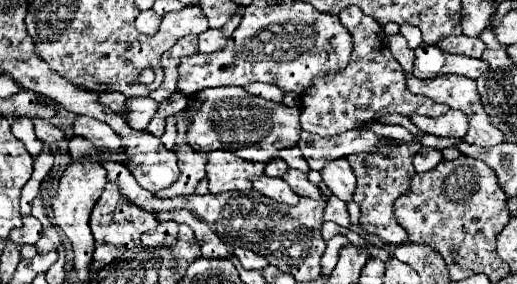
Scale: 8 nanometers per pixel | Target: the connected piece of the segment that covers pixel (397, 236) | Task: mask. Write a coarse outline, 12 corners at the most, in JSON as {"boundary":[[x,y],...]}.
{"boundary":[[419,143],[347,157],[359,225],[387,245],[407,233],[393,203],[409,193]]}

